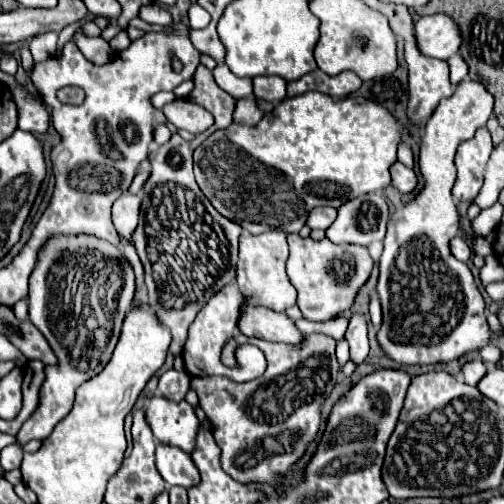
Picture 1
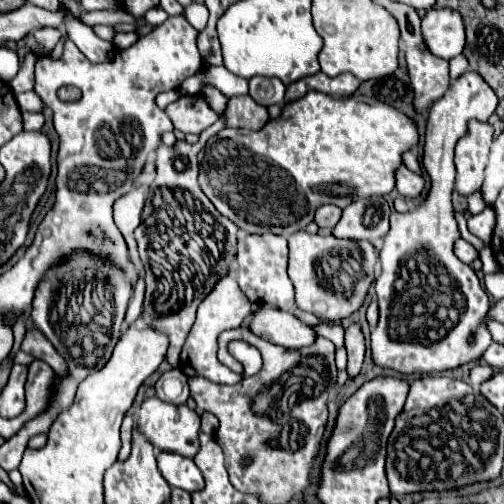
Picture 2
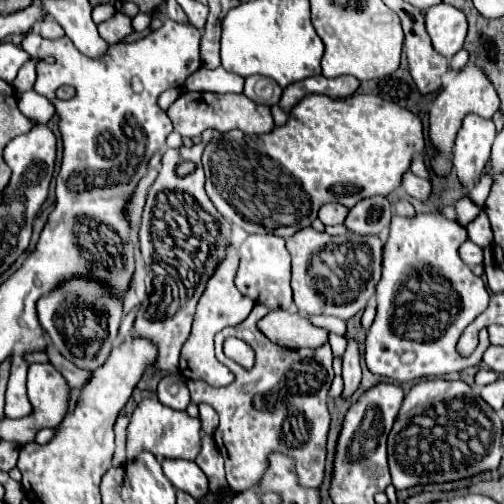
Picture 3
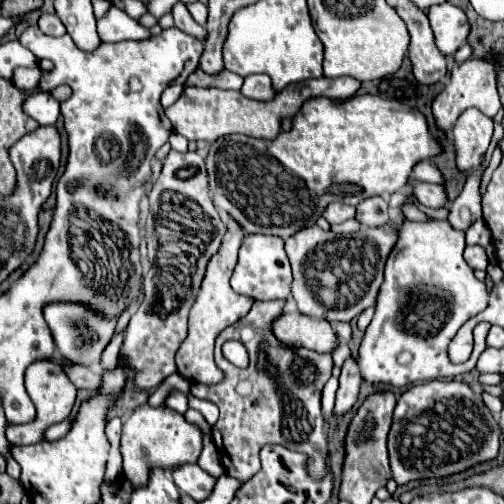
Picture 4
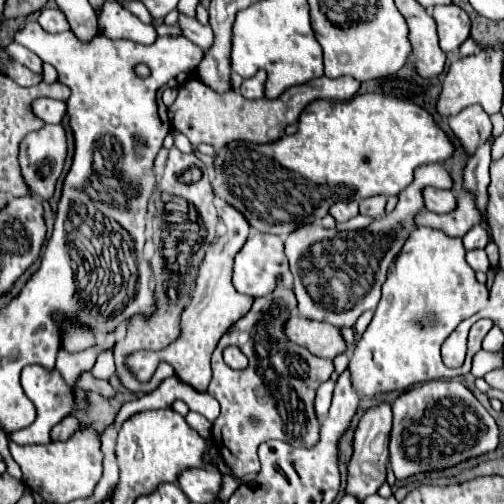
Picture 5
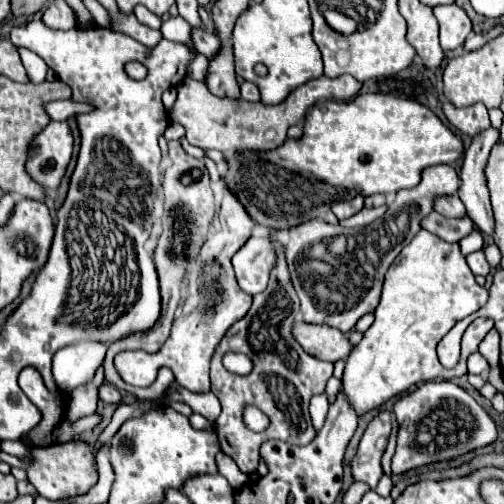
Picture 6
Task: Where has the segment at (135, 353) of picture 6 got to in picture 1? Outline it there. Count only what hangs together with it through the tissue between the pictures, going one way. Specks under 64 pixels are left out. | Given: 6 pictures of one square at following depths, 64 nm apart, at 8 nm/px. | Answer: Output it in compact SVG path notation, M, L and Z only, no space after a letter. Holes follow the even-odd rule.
M230 284L230 286L222 288L216 296L212 296L212 300L198 312L196 320L190 324L186 346L184 346L184 364L186 364L186 370L190 375L234 378L234 372L222 364L220 356L222 356L224 344L232 336L236 336L236 322L238 322L242 302L244 302L244 296L238 292L238 288L234 284Z

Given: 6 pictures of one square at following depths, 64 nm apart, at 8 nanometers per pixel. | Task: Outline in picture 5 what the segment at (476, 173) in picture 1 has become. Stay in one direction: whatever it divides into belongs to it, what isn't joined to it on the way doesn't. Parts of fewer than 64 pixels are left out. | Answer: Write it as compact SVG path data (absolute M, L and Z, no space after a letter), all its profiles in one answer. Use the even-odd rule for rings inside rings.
M480 106L464 108L460 114L448 118L448 124L462 144L466 158L476 152L476 148L480 148L480 144L484 144L484 140L488 140L492 134L492 122Z

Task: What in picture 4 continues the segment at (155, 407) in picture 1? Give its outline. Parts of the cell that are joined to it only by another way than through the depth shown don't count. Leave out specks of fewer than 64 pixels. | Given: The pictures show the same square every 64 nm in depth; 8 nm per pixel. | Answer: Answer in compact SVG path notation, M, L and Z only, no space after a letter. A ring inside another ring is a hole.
M140 404L122 428L122 456L124 456L124 476L132 484L146 484L148 464L162 470L176 468L178 464L196 462L202 452L202 432L196 424L190 424L182 414L160 406L150 408L150 404Z

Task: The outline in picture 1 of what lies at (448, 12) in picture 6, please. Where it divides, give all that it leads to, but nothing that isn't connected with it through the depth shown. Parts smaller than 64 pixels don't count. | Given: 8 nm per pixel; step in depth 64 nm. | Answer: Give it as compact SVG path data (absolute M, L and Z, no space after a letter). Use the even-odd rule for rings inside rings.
M444 14L422 16L414 24L414 40L420 54L430 58L448 60L460 48L458 28L452 20L444 20Z

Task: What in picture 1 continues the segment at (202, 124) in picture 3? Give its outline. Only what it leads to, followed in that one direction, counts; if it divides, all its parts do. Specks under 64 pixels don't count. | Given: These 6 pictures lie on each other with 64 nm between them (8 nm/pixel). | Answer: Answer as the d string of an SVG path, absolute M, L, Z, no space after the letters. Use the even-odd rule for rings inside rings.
M176 98L176 100L168 102L162 108L162 112L164 112L166 120L170 120L176 128L184 128L184 130L188 130L192 134L204 132L214 122L212 114L204 112L202 106L186 100L186 98ZM240 98L236 112L234 112L234 122L252 124L252 122L258 122L263 115L264 113L259 110L255 99Z

